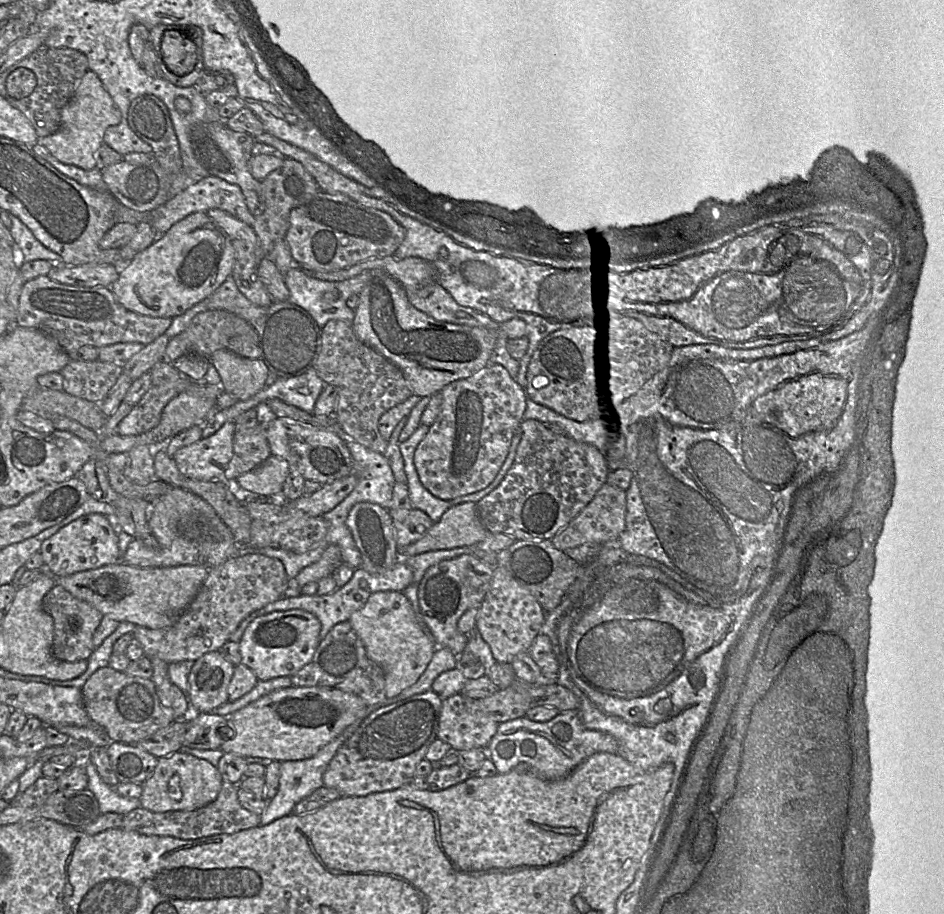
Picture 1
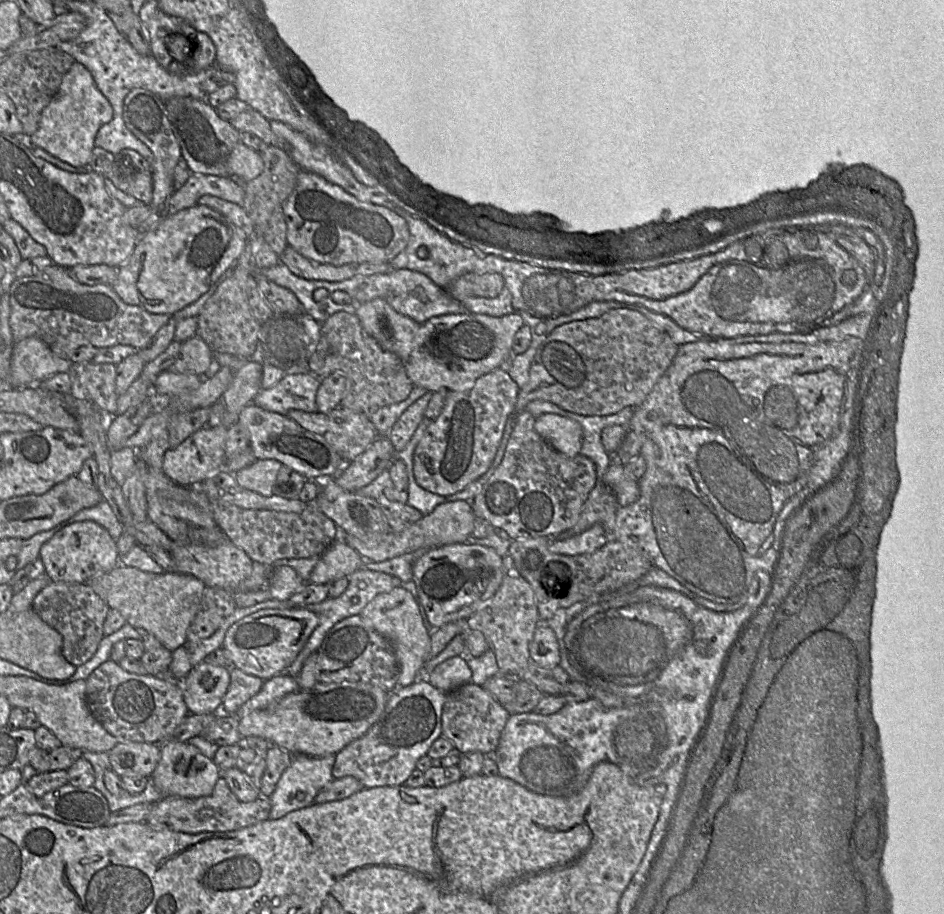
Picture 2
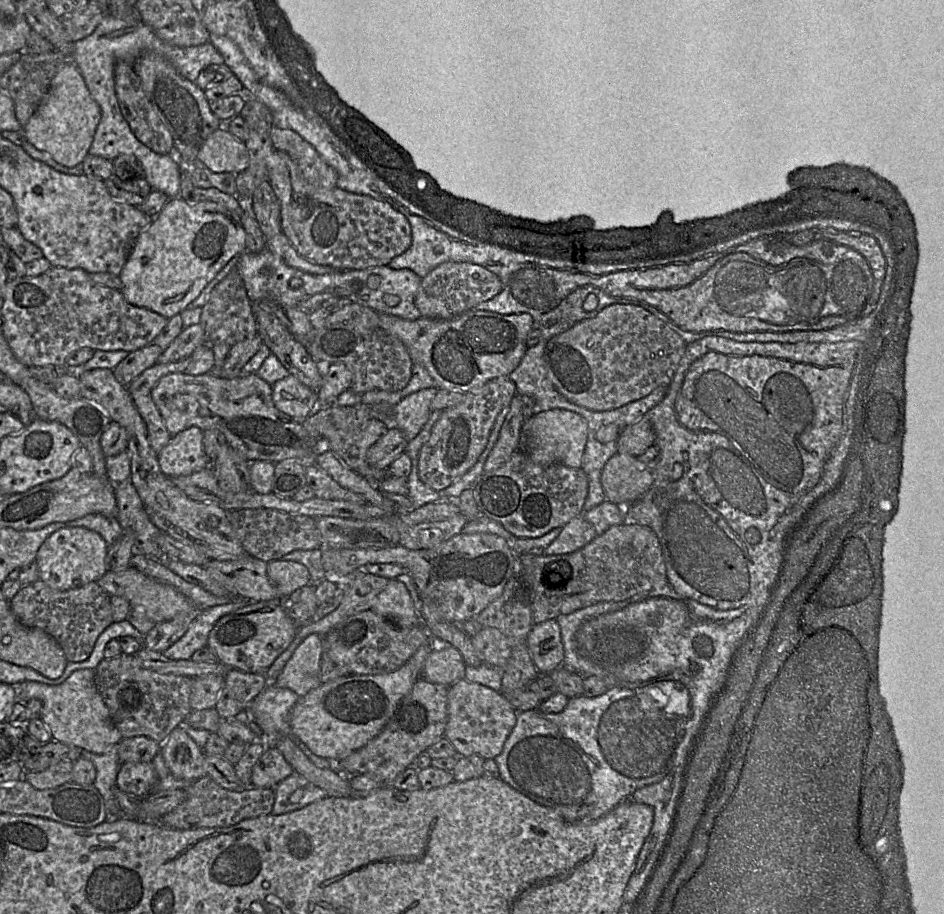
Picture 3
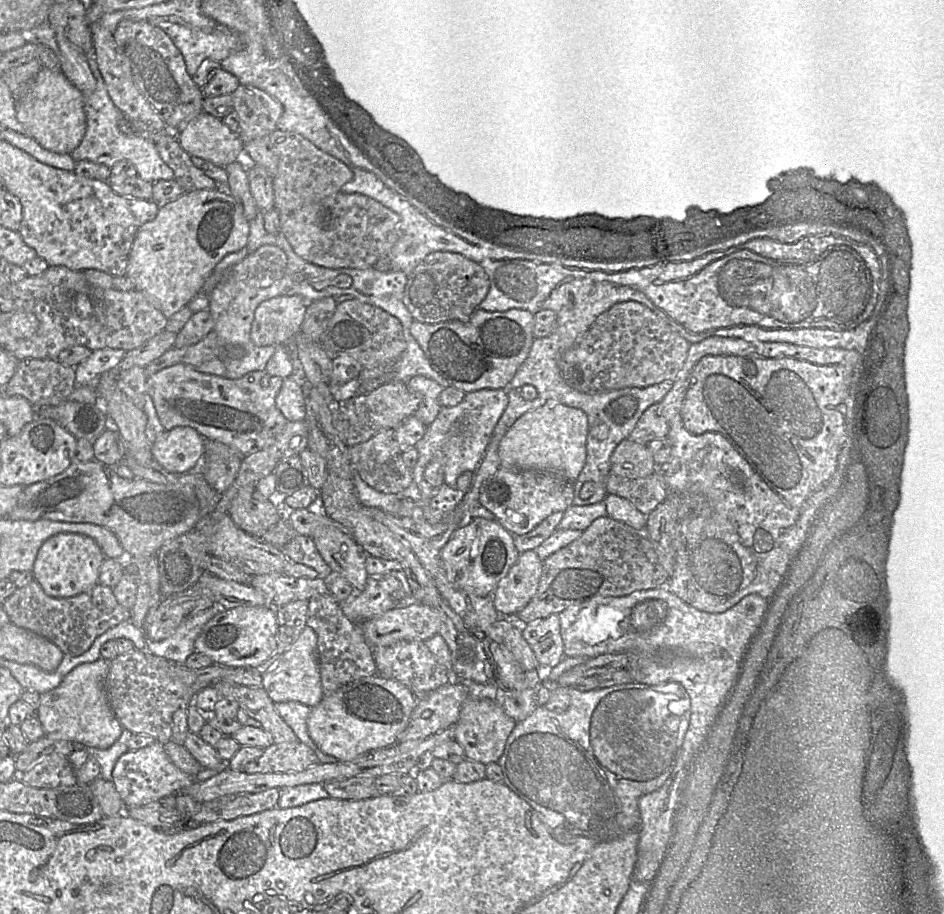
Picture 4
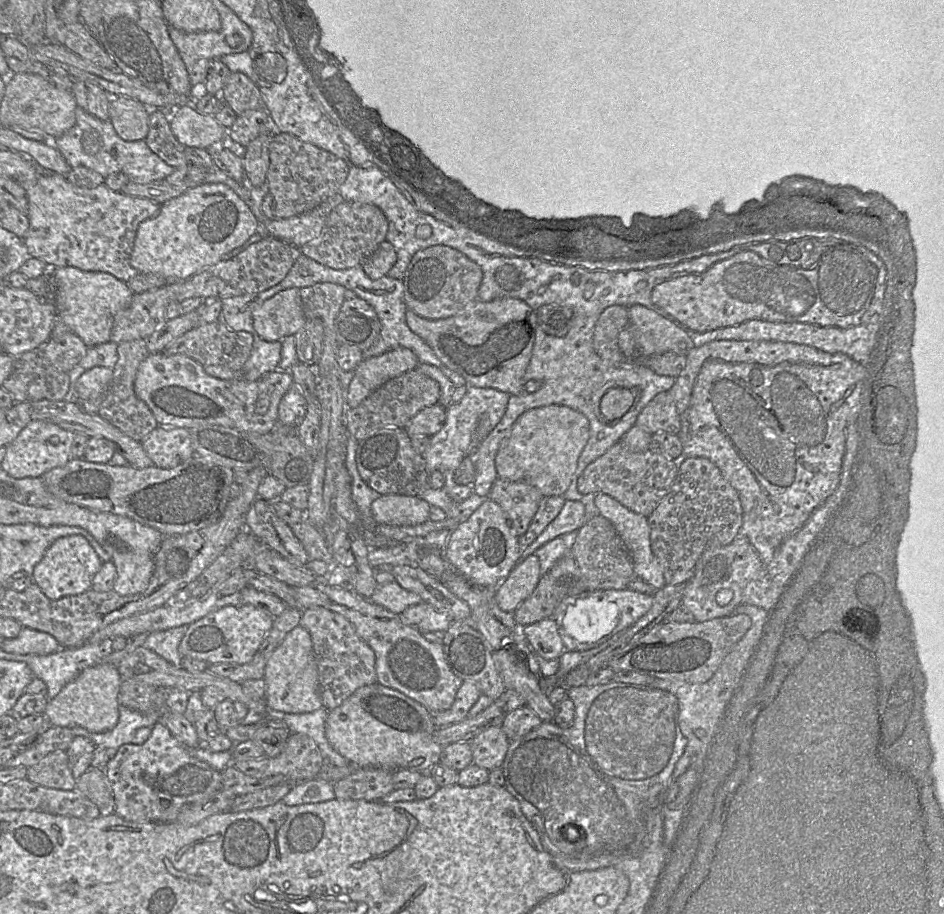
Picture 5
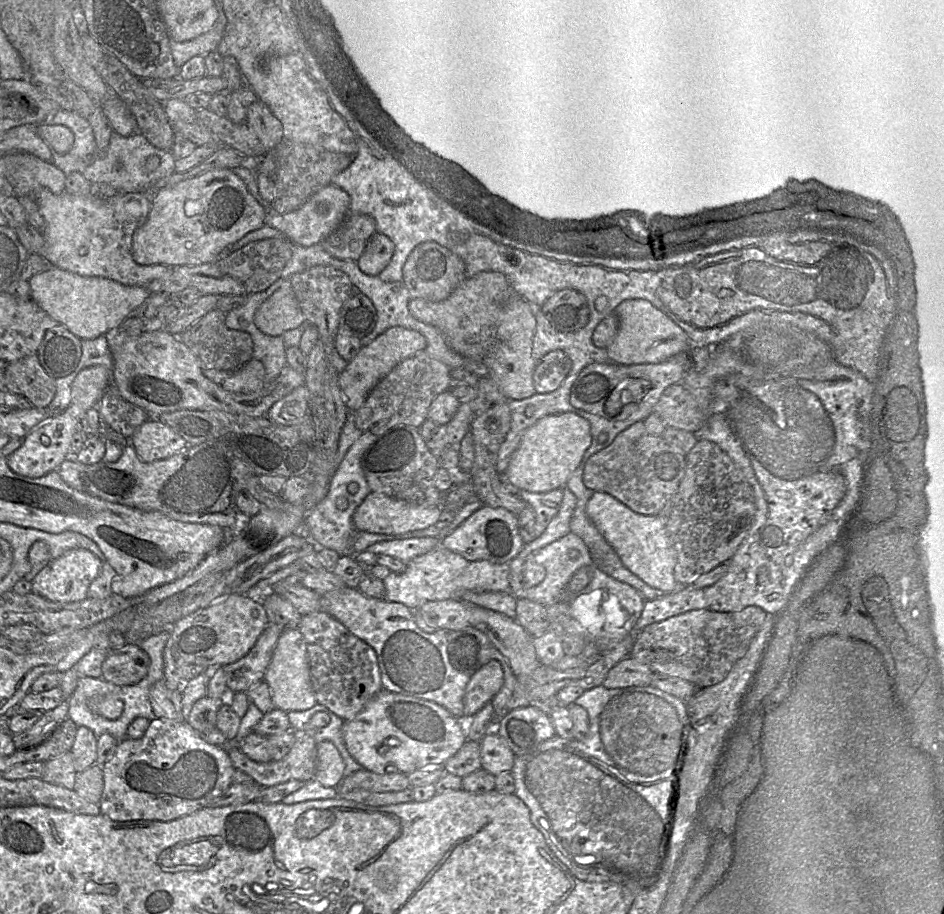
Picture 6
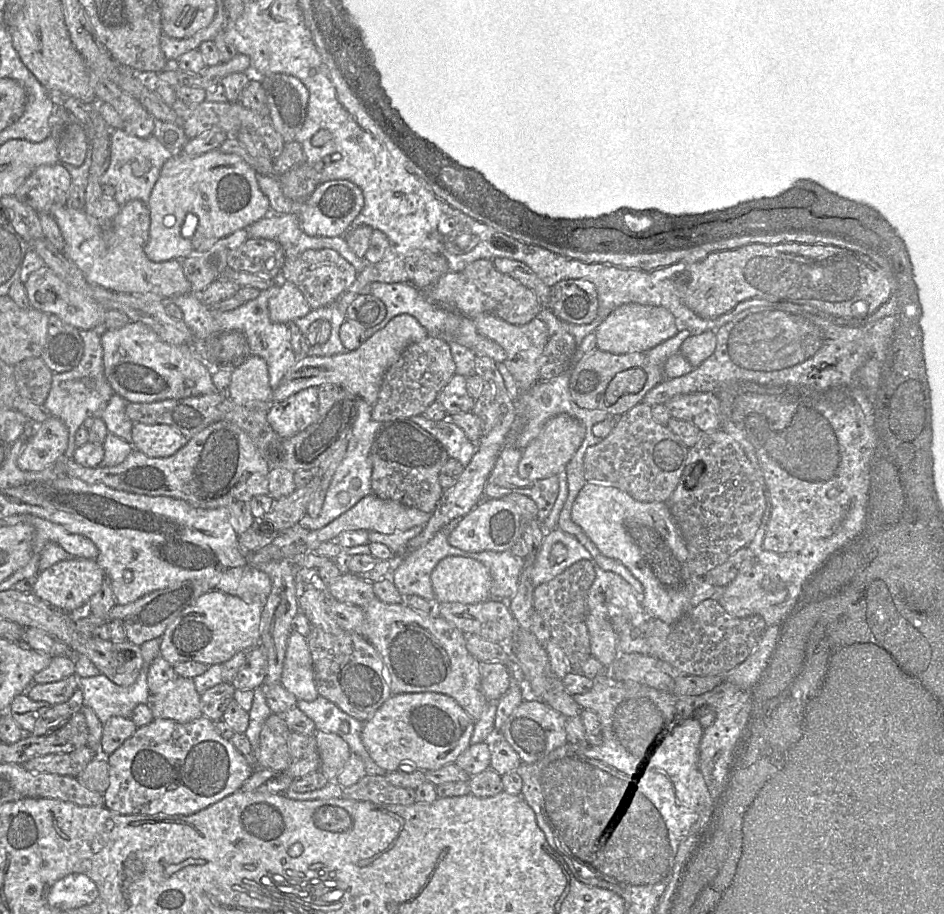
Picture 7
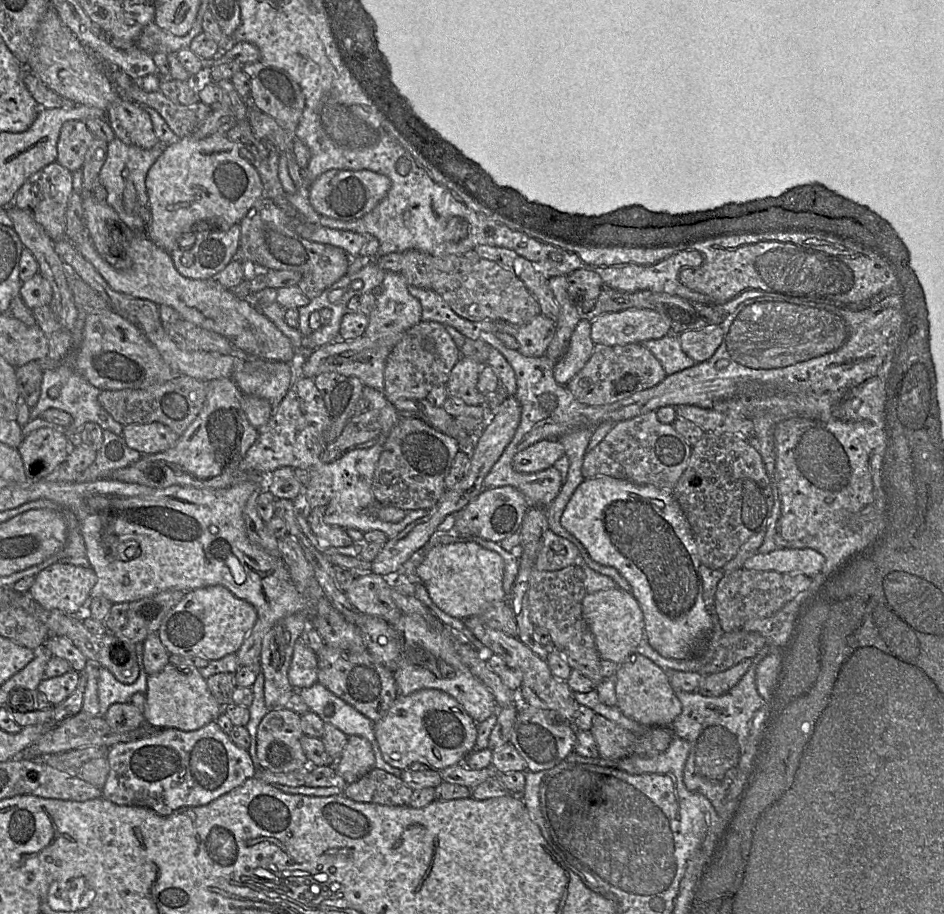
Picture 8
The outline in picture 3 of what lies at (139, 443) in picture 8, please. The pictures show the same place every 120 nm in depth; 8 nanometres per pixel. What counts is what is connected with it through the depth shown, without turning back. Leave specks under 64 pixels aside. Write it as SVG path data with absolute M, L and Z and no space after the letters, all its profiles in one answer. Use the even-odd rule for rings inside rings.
M189 427L171 437L157 454L161 471L168 477L185 476L210 466L203 448L203 431Z

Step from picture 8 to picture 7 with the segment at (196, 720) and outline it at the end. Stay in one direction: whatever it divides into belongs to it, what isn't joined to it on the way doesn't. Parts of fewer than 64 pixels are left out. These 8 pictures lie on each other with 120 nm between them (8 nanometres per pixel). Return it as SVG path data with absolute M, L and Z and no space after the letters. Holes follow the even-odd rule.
M177 676L151 694L148 704L154 719L171 719L188 723L203 716L201 694L195 688L192 678Z

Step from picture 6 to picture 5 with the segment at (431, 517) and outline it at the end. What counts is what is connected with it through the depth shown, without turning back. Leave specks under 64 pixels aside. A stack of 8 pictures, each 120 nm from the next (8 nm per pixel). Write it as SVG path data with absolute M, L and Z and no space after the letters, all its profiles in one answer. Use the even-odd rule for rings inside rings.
M381 495L372 505L372 515L379 524L413 526L429 520L431 505L422 498L405 495Z

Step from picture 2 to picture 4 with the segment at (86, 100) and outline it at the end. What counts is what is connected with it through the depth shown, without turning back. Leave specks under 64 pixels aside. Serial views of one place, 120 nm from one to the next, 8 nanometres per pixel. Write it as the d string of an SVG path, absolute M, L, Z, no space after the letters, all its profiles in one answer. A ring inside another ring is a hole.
M42 68L27 86L26 93L15 100L15 111L17 120L25 127L26 135L55 153L71 154L86 132L83 94L61 70Z

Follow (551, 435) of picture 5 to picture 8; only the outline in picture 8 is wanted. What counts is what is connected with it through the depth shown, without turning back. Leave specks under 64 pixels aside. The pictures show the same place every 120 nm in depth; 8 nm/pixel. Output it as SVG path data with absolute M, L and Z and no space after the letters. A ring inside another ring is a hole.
M558 439L540 440L517 453L512 467L519 473L535 473L554 466L563 455L564 447Z

